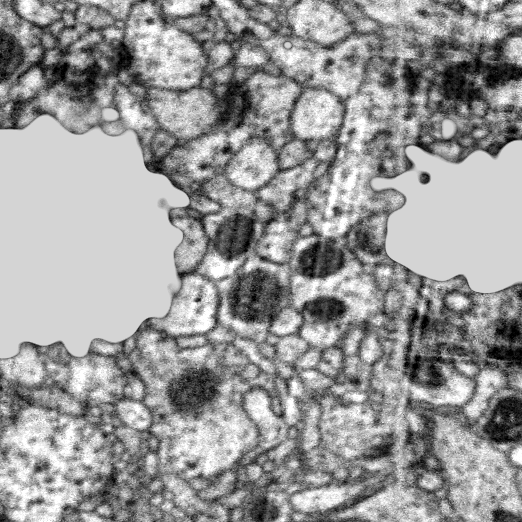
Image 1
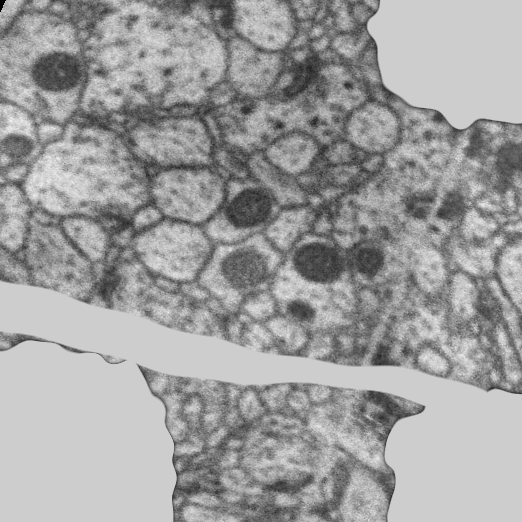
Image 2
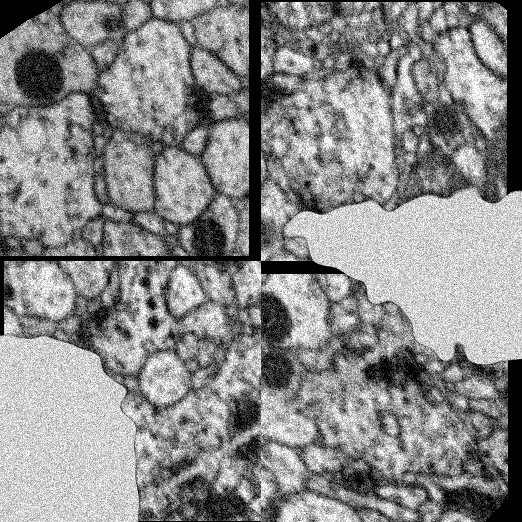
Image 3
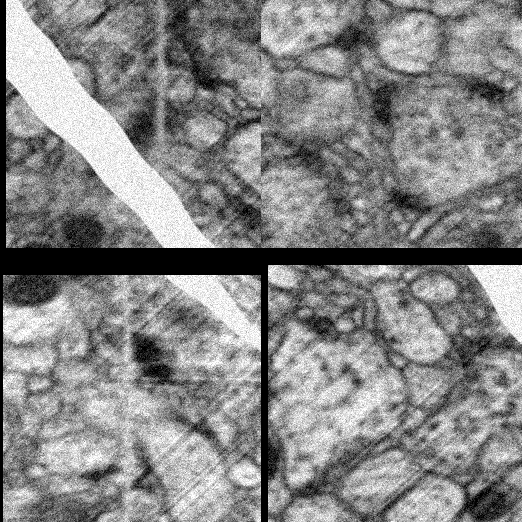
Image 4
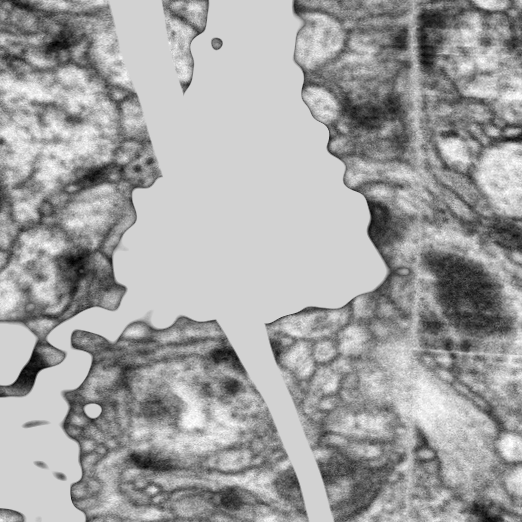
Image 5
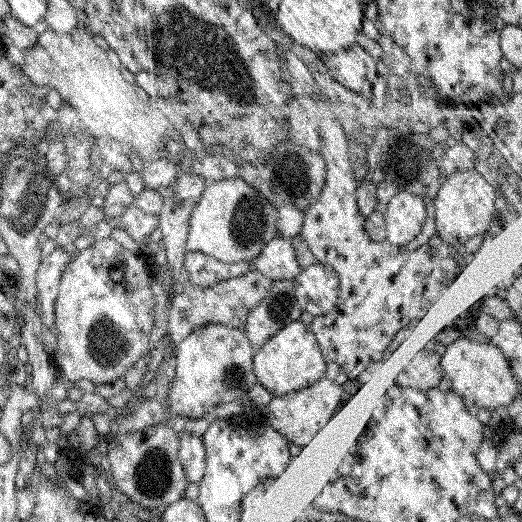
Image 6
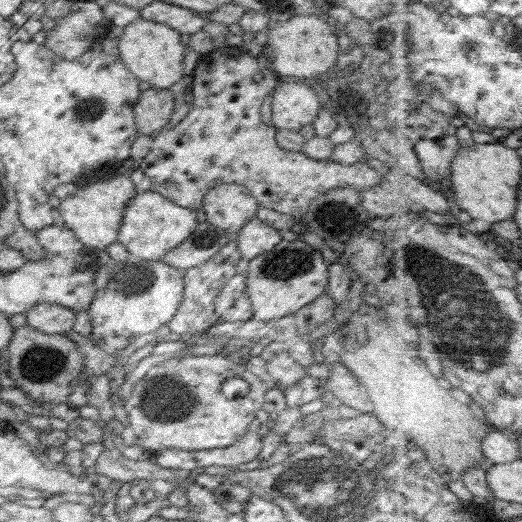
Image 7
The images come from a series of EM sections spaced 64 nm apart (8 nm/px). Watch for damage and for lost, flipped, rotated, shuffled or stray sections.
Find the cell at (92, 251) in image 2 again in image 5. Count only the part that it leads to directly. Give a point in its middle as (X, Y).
(41, 330)

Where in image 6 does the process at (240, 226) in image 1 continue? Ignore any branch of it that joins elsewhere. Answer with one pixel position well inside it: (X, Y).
(280, 306)

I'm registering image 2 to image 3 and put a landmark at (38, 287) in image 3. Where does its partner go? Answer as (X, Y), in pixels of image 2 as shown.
(259, 13)

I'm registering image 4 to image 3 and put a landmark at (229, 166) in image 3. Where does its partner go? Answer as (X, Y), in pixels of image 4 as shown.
(418, 34)

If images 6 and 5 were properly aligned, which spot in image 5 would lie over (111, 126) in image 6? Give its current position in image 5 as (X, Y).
(397, 392)

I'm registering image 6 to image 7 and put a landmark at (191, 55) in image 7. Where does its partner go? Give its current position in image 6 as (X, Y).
(476, 336)

